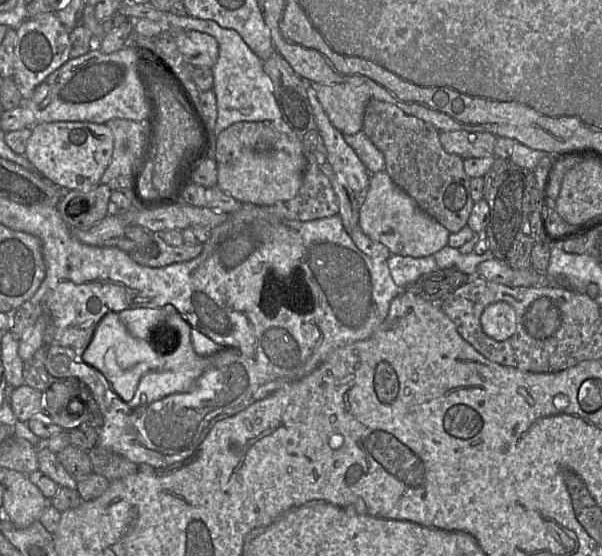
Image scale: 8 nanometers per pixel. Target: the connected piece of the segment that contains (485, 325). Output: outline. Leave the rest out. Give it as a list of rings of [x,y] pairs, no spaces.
[[[498,301],[484,309],[480,324],[489,337],[497,341],[506,340],[516,332],[516,312],[509,303]]]

